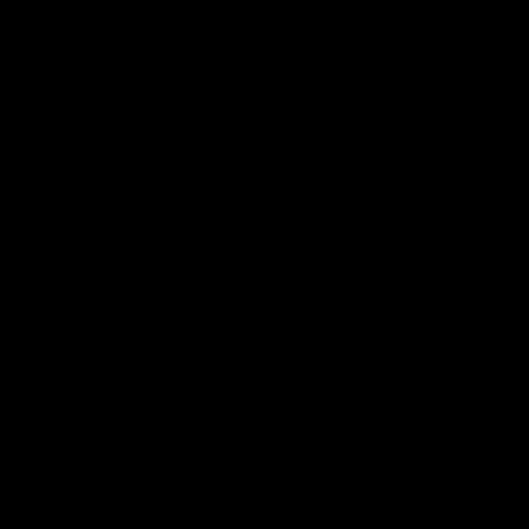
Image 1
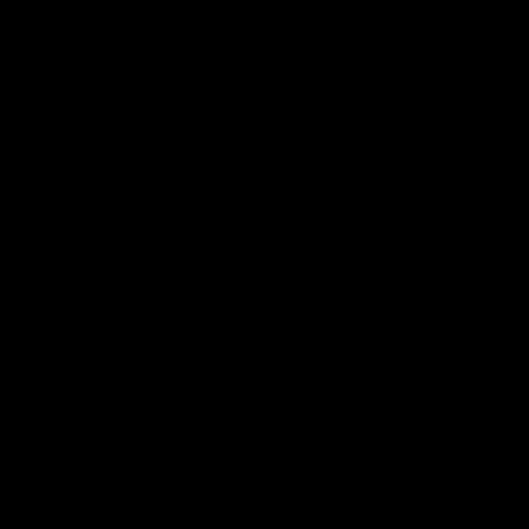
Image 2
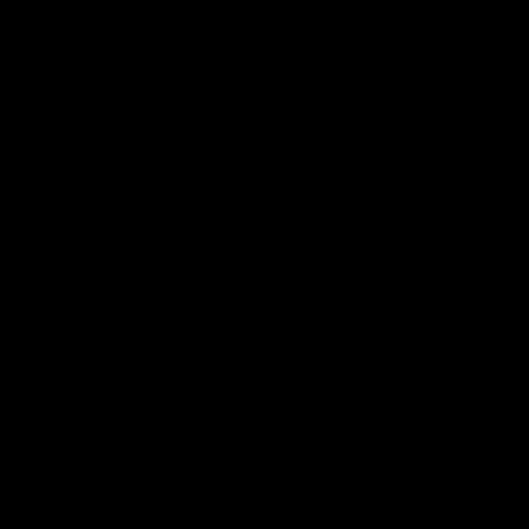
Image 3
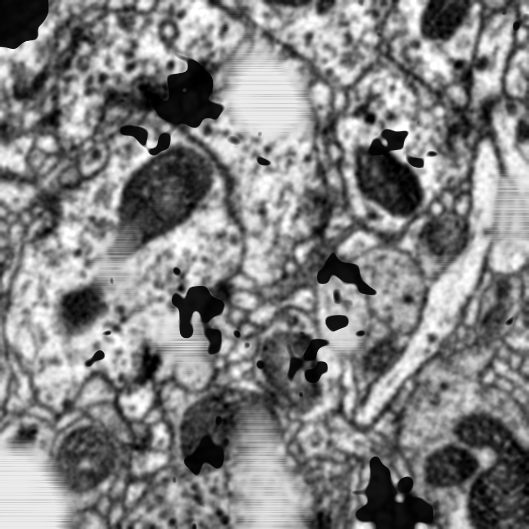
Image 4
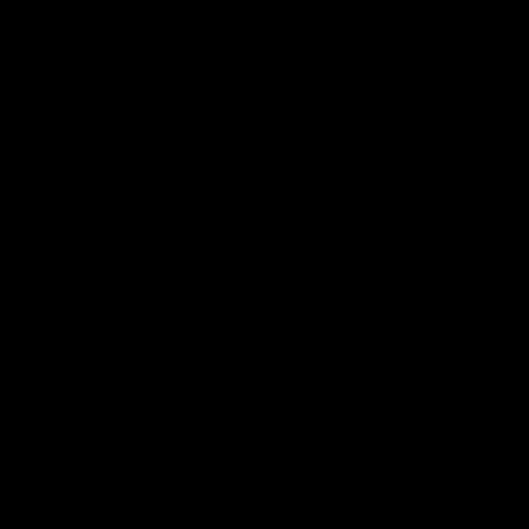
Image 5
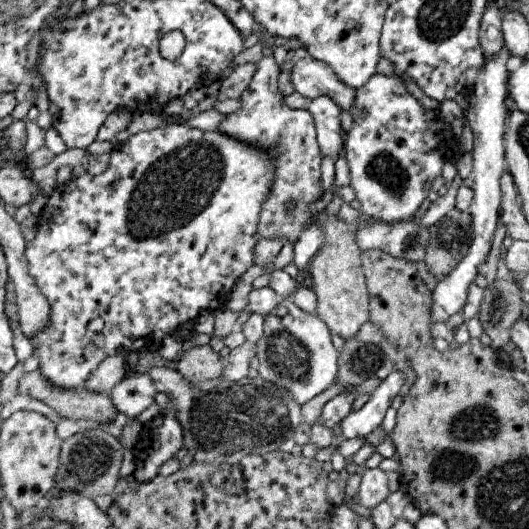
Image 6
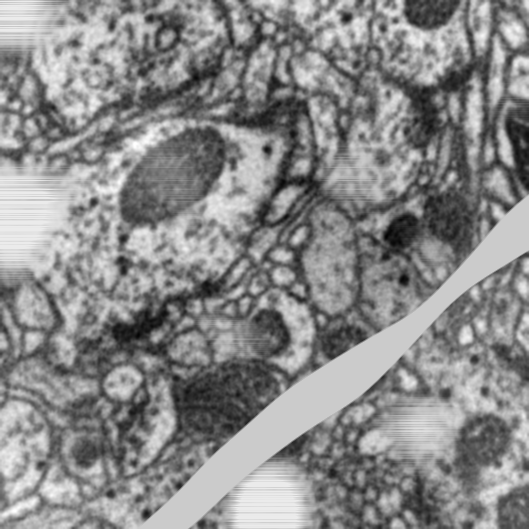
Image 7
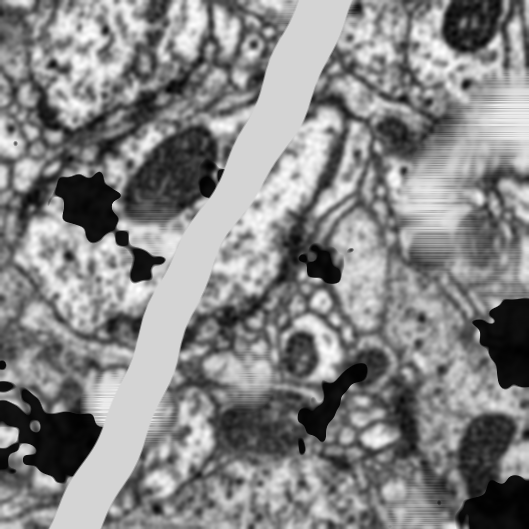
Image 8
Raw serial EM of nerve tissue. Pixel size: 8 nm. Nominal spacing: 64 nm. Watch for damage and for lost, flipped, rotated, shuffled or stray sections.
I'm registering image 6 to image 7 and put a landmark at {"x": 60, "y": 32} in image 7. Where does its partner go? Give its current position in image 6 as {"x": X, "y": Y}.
{"x": 67, "y": 41}

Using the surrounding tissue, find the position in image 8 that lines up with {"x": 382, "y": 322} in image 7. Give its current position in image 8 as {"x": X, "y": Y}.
{"x": 410, "y": 342}

